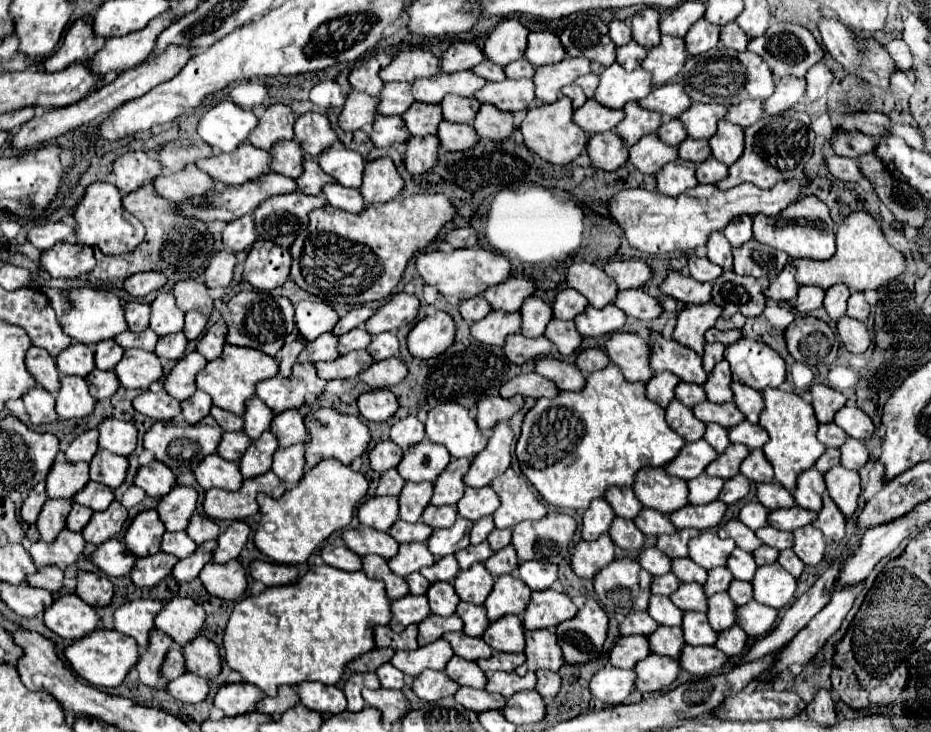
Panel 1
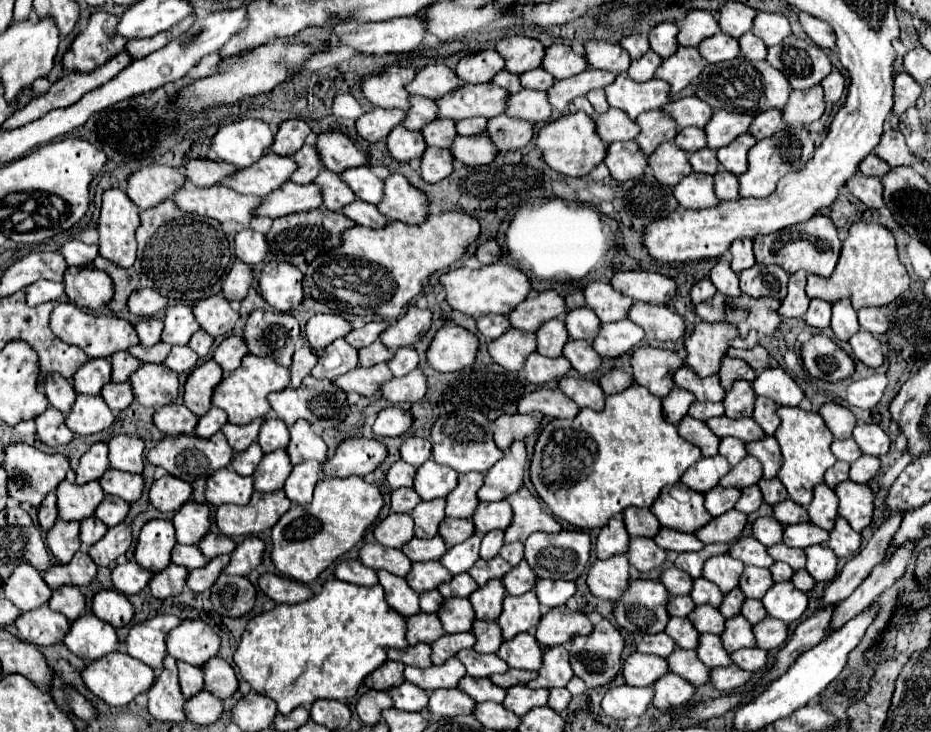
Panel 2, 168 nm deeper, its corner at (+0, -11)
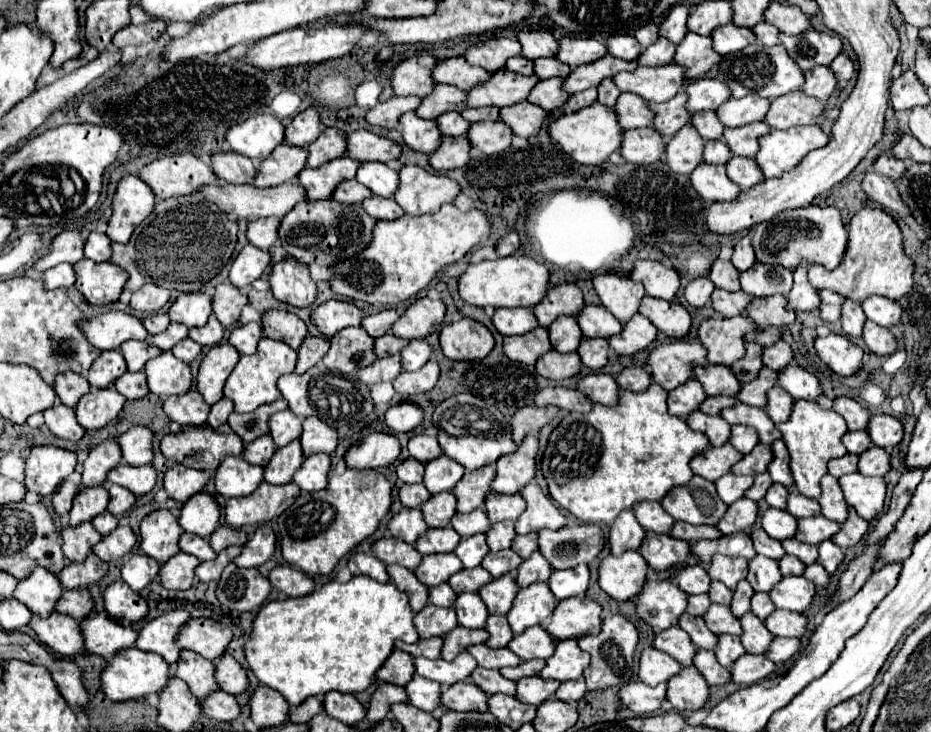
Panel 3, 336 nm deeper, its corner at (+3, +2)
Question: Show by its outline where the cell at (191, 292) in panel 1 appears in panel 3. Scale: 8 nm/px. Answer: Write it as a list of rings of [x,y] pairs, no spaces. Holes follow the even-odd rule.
[[[230,282],[218,284],[212,298],[212,312],[216,314],[220,324],[228,328],[240,320],[240,310],[246,302],[248,298],[240,294],[238,288],[234,288]]]

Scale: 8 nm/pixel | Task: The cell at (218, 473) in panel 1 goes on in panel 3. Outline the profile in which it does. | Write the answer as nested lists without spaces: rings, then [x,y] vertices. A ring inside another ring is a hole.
[[[228,456],[224,462],[220,462],[216,474],[214,474],[214,486],[216,492],[224,498],[234,496],[250,496],[258,484],[262,482],[262,466],[252,466],[244,462],[244,458]]]

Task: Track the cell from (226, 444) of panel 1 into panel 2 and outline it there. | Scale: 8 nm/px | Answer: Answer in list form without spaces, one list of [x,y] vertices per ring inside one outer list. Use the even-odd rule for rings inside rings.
[[[253,443],[247,451],[241,451],[235,455],[231,467],[239,473],[239,475],[253,475],[253,471],[257,469],[257,465],[263,459],[263,451],[259,447],[259,443]]]

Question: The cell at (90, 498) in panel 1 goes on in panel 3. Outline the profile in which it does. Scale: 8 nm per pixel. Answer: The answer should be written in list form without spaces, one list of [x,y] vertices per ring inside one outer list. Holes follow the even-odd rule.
[[[110,484],[108,486],[108,492],[110,492],[110,502],[108,502],[108,512],[114,514],[114,516],[122,516],[124,512],[128,512],[134,502],[136,502],[136,496],[126,490],[124,486],[118,486],[118,484]]]

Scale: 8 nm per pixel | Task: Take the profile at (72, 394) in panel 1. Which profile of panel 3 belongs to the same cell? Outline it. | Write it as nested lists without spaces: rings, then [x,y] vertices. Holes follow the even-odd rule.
[[[92,388],[88,394],[84,394],[84,398],[80,398],[74,414],[80,426],[84,426],[86,430],[98,430],[118,416],[124,402],[126,398],[116,390]]]

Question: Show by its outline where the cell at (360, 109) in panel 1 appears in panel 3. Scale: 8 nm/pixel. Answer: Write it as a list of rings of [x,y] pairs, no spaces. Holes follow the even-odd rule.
[[[392,96],[386,102],[378,102],[366,112],[366,122],[380,128],[398,128],[398,118],[404,112],[416,110],[420,104],[418,96]]]

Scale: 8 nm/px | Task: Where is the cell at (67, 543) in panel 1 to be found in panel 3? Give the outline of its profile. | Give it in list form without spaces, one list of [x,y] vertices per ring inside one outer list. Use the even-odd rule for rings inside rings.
[[[88,554],[84,562],[70,562],[68,566],[64,566],[58,578],[64,584],[64,588],[82,588],[92,582],[100,582],[106,572],[108,564],[96,558],[96,554]]]

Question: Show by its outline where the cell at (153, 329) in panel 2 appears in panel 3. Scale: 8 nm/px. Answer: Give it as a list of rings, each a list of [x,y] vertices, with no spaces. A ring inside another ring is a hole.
[[[164,312],[152,314],[152,316],[144,318],[142,322],[144,322],[144,328],[148,330],[148,334],[160,334],[160,332],[164,332],[164,330],[168,328],[168,324],[170,324],[168,314],[164,314]]]

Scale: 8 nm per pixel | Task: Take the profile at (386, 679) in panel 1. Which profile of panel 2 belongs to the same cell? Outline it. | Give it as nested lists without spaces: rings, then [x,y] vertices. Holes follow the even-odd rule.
[[[405,681],[399,687],[393,687],[391,697],[395,701],[395,707],[401,711],[411,711],[411,713],[419,713],[423,709],[427,709],[429,703],[429,693],[419,689],[417,685],[411,685],[409,681]]]

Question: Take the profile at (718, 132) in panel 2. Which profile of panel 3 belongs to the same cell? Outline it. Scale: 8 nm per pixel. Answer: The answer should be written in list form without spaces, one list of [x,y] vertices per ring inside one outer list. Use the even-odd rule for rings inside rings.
[[[748,94],[740,100],[730,98],[728,102],[724,102],[724,106],[720,106],[720,110],[716,110],[716,114],[726,128],[738,128],[756,120],[764,120],[768,106],[770,100],[760,98],[756,94]]]

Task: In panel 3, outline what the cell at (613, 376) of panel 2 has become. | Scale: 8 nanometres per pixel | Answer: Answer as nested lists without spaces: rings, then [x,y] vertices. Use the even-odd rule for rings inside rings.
[[[630,366],[630,368],[624,368],[622,372],[616,374],[616,384],[618,384],[622,390],[640,392],[640,390],[646,390],[646,388],[648,388],[648,384],[650,384],[650,374],[648,374],[646,368]]]

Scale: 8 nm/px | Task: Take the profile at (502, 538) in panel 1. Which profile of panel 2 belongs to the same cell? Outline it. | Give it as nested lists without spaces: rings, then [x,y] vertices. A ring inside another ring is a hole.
[[[511,543],[511,545],[505,545],[503,551],[501,551],[501,557],[507,559],[513,567],[519,565],[519,561],[523,559],[523,543]]]

